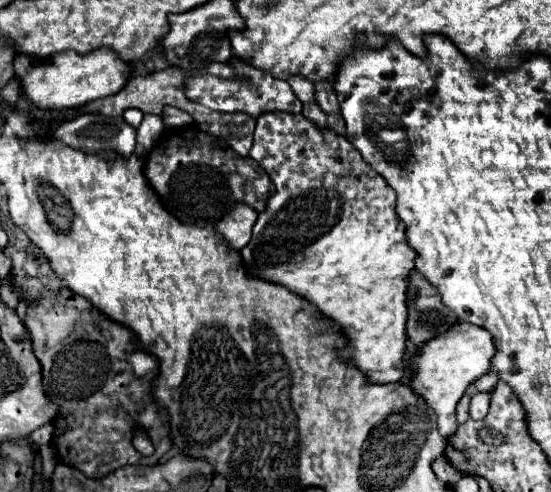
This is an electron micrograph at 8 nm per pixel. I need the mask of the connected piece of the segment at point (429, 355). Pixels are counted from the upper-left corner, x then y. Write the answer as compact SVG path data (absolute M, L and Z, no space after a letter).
M461 322L453 328L449 328L445 334L429 340L419 350L419 354L413 358L415 376L413 376L411 386L435 410L435 414L439 418L441 436L447 438L457 428L457 414L455 414L457 402L461 400L465 390L475 380L479 380L481 376L485 376L487 372L493 370L491 358L495 356L495 352L497 350L495 350L495 344L493 344L493 336L485 328Z

